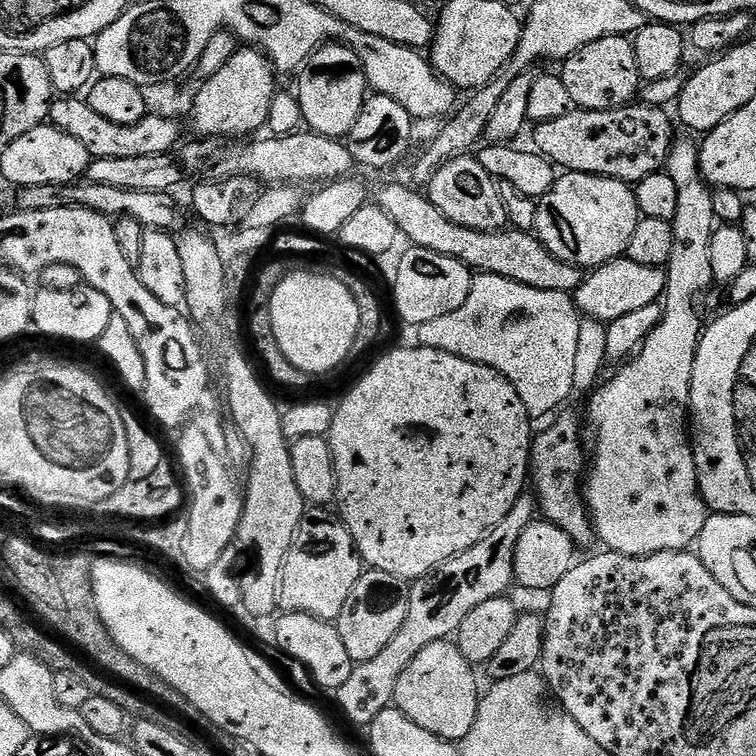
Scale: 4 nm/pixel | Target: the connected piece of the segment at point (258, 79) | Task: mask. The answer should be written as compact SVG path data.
M240 46L237 47L235 54L232 55L230 60L226 62L224 66L220 70L218 70L218 74L214 74L213 76L207 77L203 81L204 85L201 86L200 89L196 92L196 101L193 102L192 106L190 104L190 112L192 108L192 128L196 131L195 135L200 138L225 138L224 136L248 136L251 137L253 134L251 132L256 132L260 127L267 125L269 123L271 114L272 114L272 102L276 99L278 95L278 89L276 89L276 79L278 79L278 73L275 68L272 67L271 60L268 59L267 56L264 55L263 52L258 48L253 48L251 46Z

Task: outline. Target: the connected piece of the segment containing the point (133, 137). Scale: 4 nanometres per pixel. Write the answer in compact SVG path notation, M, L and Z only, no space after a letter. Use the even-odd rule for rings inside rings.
M84 98L53 99L50 122L66 134L78 138L78 142L86 146L93 158L146 158L149 154L163 156L177 147L176 139L180 136L177 121L170 117L147 114L136 124L119 125L92 110Z

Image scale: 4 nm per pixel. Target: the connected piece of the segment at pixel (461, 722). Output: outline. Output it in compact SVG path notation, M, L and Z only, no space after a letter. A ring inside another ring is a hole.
M451 639L434 642L398 678L395 707L410 722L422 726L422 730L449 742L462 741L470 734L470 726L474 726L482 695L481 689L476 689L476 676L472 672L475 672L473 665Z

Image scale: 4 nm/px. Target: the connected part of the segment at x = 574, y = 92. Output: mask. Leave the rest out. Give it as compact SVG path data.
M628 36L602 37L598 41L590 42L564 60L562 67L566 91L570 93L573 105L577 108L626 108L637 99L642 88L638 58L634 58L634 46Z

